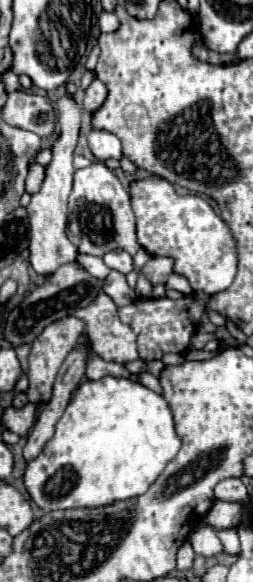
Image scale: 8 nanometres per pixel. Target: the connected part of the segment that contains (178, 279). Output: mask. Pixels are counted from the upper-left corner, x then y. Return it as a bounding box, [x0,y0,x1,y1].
[166,273,193,295]

